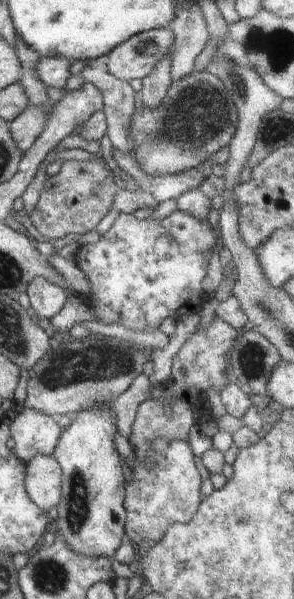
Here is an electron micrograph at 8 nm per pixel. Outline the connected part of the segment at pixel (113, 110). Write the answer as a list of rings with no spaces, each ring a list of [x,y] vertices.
[[[104,56],[90,59],[81,70],[84,82],[95,84],[103,96],[103,111],[107,120],[108,138],[119,151],[133,154],[133,140],[129,135],[131,116],[135,114],[135,91],[130,83],[110,74]]]

